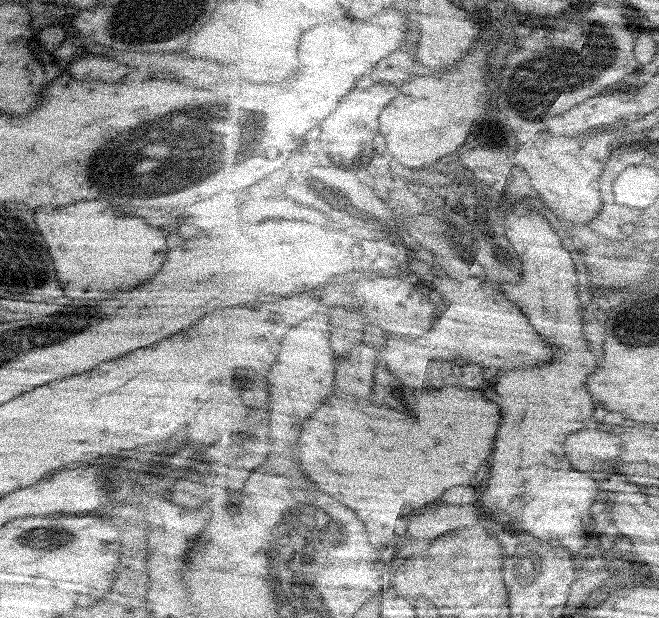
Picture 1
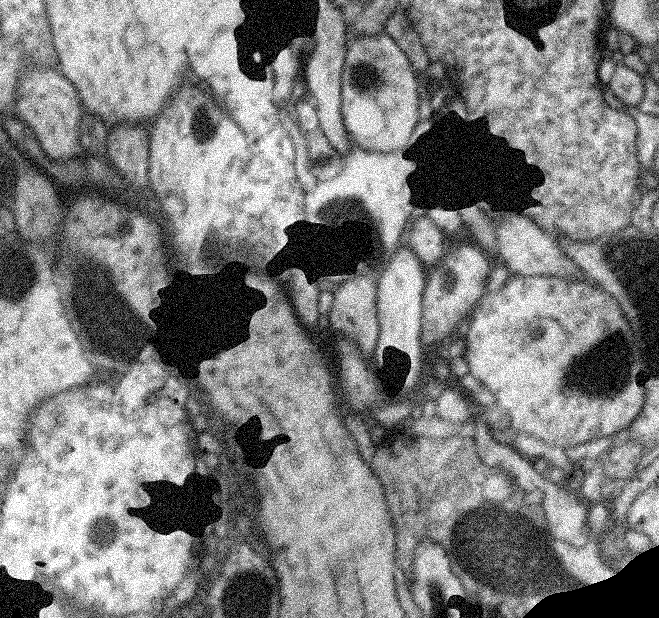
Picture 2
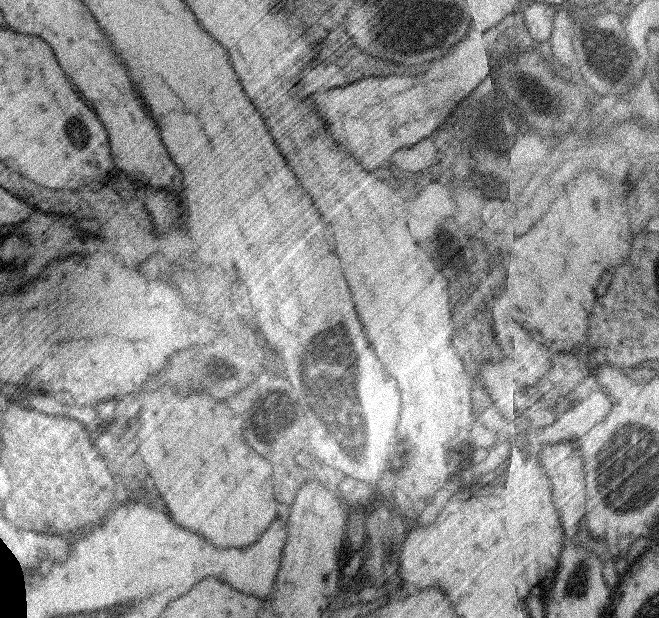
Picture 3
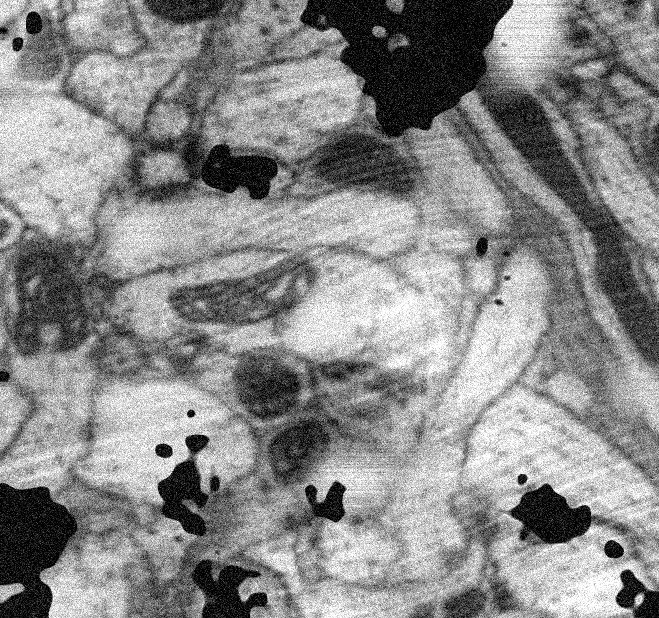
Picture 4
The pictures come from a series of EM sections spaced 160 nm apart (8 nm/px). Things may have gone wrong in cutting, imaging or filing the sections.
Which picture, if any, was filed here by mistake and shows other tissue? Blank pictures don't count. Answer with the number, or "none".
2

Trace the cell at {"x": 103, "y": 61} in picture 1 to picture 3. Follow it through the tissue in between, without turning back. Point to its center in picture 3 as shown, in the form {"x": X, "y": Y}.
{"x": 538, "y": 17}

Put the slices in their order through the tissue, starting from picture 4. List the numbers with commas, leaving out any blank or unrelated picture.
4, 3, 1

